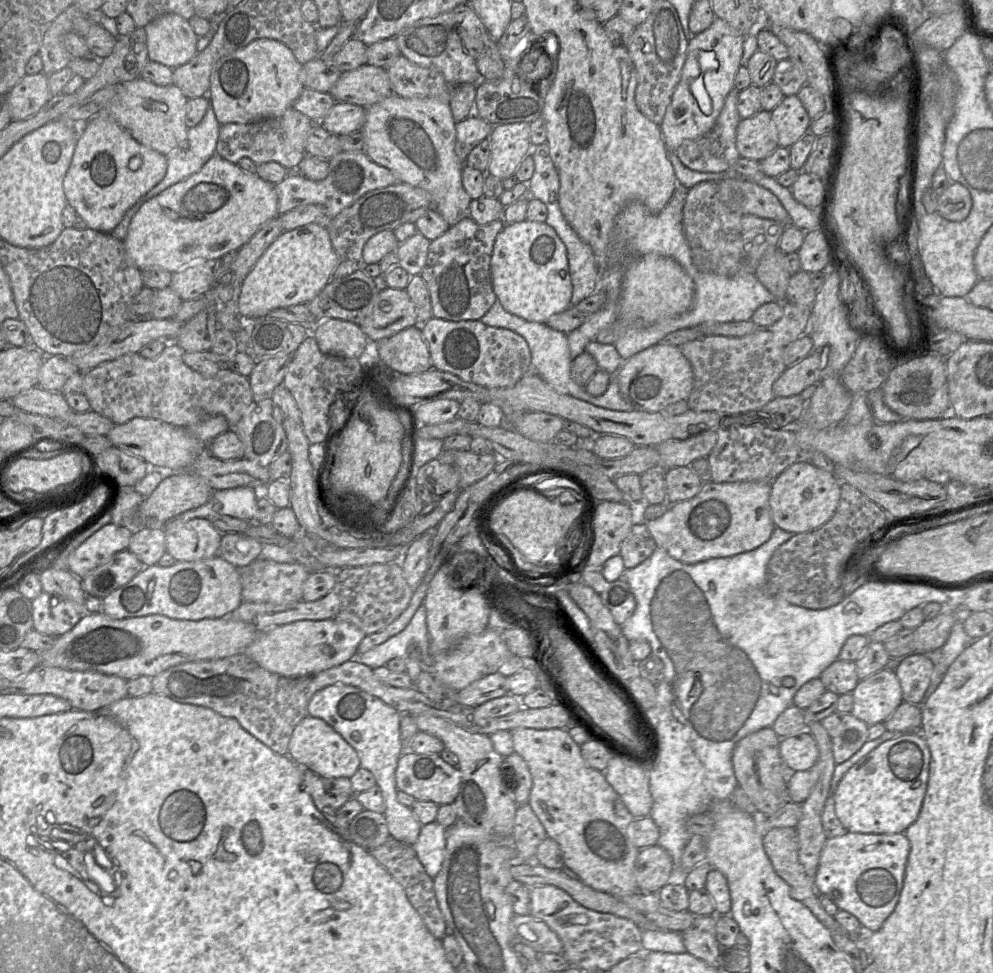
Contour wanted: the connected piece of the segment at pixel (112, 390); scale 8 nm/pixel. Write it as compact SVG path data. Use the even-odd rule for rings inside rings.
M170 342L155 359L146 359L139 353L130 353L82 373L84 378L83 393L90 403L90 410L110 419L115 425L141 417L189 427L208 417L223 415L230 428L233 428L253 403L248 377L235 373L226 367L223 367L213 377L204 377L183 362L184 353L185 351L179 345Z

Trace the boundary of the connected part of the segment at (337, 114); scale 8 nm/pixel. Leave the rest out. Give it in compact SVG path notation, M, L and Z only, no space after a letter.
M337 102L321 125L329 132L346 135L360 131L366 120L366 108L351 103Z

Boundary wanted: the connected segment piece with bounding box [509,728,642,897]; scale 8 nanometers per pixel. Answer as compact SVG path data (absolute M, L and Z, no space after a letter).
M516 728L509 731L512 734L514 752L525 760L531 773L532 788L528 804L544 826L547 837L559 844L565 868L575 872L587 886L613 897L642 893L634 877L639 848L630 841L626 833L627 826L635 818L607 782L604 773L591 768L584 761L580 745L573 741L567 729Z

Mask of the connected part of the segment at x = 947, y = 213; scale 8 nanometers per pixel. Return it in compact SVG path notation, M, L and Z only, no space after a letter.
M952 182L938 197L937 212L949 221L963 221L969 215L971 207L969 191L958 182Z

